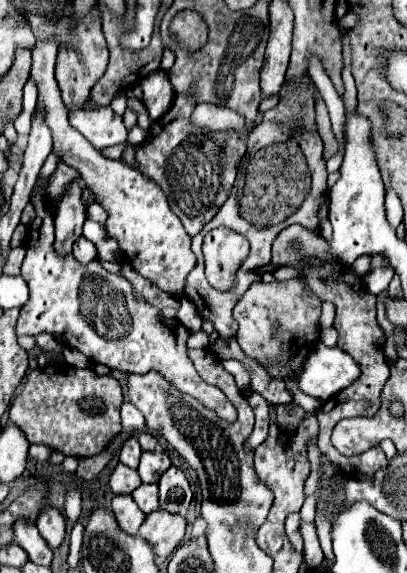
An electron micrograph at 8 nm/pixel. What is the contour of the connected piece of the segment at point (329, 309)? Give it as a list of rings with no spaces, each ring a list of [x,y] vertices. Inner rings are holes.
[[[324,302],[322,304],[322,318],[320,318],[320,328],[330,328],[334,322],[334,304],[332,302]]]

